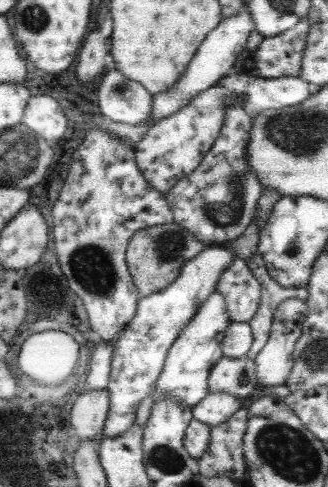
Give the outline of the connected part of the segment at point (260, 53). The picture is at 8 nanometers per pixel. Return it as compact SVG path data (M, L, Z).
M303 16L300 19L300 22L296 23L292 28L289 28L276 36L263 37L262 43L258 48L252 51L252 53L250 52L248 58L245 58L244 72L250 76L258 76L260 78L298 76L309 32L310 22Z

